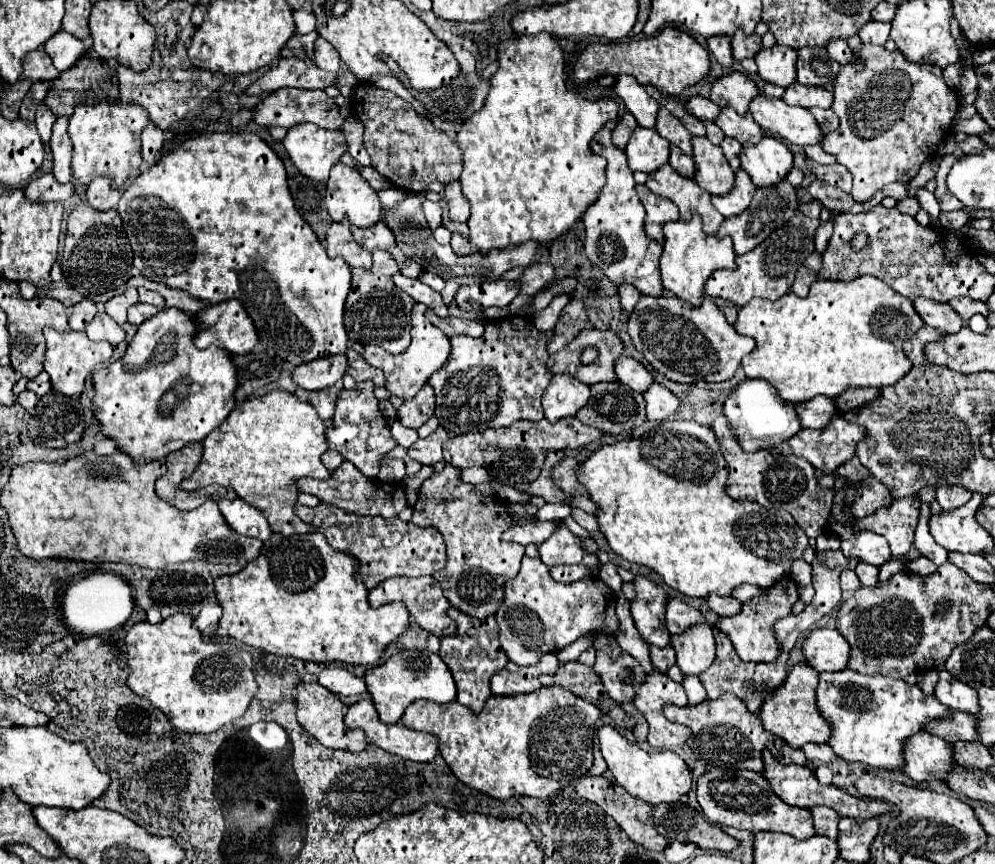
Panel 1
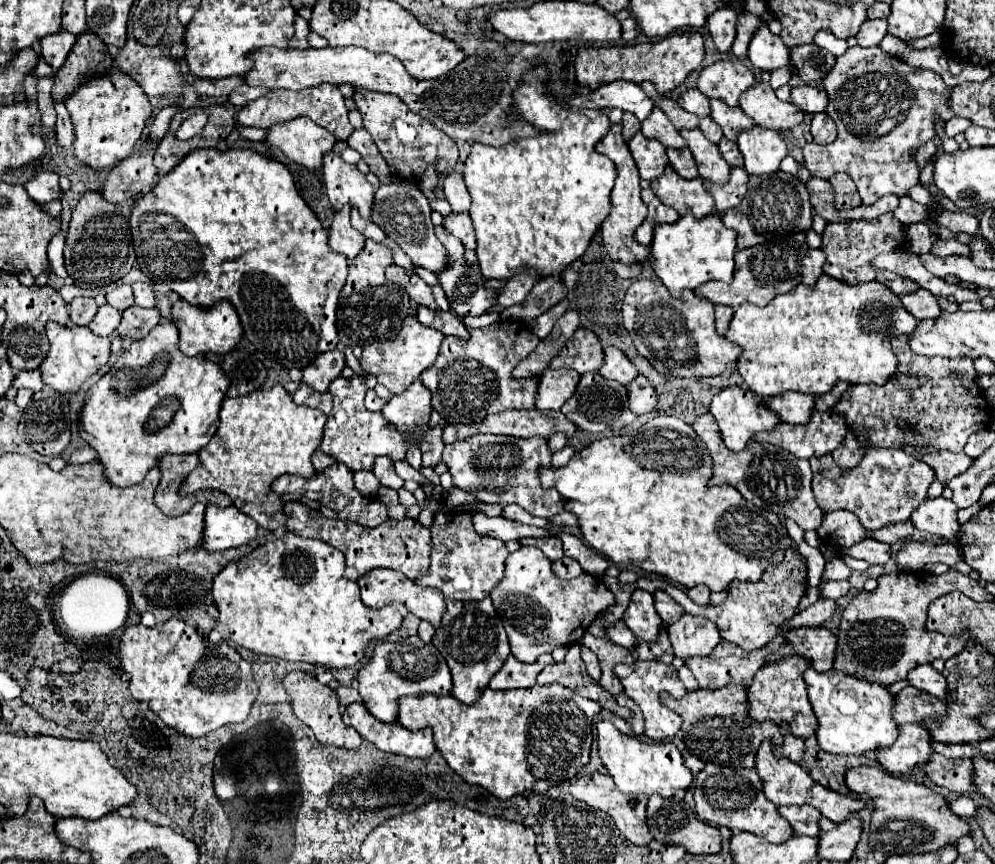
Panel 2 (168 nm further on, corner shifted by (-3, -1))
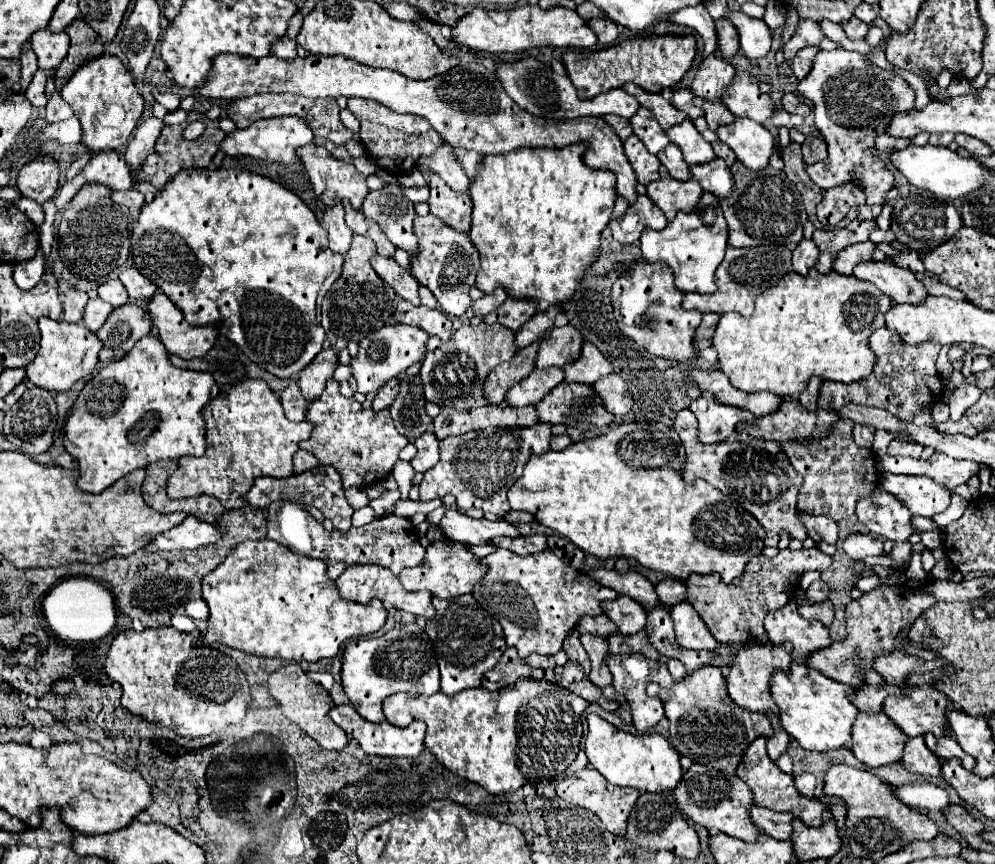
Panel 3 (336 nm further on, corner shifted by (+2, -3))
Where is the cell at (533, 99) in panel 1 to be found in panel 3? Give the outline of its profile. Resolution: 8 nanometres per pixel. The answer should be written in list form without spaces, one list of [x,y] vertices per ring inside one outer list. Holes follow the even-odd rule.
[[[571,144],[563,150],[521,148],[501,156],[483,156],[479,176],[469,188],[473,200],[469,238],[481,256],[481,270],[475,286],[483,294],[491,294],[495,288],[505,288],[511,298],[535,300],[541,312],[553,304],[565,304],[573,298],[585,270],[599,258],[601,232],[611,220],[617,198],[613,172],[585,166],[581,154],[583,144]]]

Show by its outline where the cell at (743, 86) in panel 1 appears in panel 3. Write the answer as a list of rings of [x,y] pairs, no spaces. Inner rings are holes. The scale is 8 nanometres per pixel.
[[[709,54],[695,72],[691,92],[705,100],[721,100],[723,88],[733,80],[735,68],[721,56]]]

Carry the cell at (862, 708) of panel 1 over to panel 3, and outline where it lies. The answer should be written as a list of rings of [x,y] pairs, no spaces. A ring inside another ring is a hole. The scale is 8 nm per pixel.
[[[793,664],[789,670],[775,670],[769,682],[769,690],[773,700],[781,712],[781,726],[785,732],[799,742],[805,750],[833,750],[833,748],[849,748],[849,734],[853,720],[857,716],[857,708],[849,700],[851,686],[835,682],[821,672],[807,668],[805,664]]]

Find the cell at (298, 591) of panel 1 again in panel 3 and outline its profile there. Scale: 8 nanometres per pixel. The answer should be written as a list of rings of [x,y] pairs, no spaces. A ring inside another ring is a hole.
[[[273,540],[241,542],[203,578],[201,590],[209,606],[203,644],[221,644],[265,658],[295,662],[333,658],[345,640],[369,636],[387,620],[381,600],[359,604],[341,598],[335,582],[325,576],[323,560],[289,552]]]

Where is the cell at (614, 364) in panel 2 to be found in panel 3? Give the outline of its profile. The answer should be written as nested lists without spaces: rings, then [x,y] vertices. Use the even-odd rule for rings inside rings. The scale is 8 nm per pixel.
[[[583,342],[579,358],[575,362],[565,364],[563,372],[565,372],[565,382],[593,384],[593,380],[599,380],[601,376],[611,374],[613,366],[591,342]]]

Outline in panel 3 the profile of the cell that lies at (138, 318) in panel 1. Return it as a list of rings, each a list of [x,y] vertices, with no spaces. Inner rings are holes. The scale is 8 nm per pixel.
[[[123,304],[109,314],[105,324],[97,330],[97,338],[113,352],[129,352],[135,342],[149,332],[149,314],[137,304]]]

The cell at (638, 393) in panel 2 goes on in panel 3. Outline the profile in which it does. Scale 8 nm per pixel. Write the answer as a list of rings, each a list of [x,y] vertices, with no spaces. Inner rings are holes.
[[[607,374],[601,380],[593,382],[591,388],[601,398],[601,406],[605,410],[609,410],[611,414],[619,414],[619,416],[629,414],[633,400],[631,400],[631,396],[627,392],[627,384],[623,382],[621,376]]]

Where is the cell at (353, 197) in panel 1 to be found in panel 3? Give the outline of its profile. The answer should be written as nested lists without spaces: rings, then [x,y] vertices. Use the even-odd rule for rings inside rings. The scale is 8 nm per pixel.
[[[305,144],[305,146],[297,148],[297,158],[305,166],[305,172],[313,186],[313,192],[325,206],[331,206],[333,200],[337,198],[337,200],[349,200],[355,210],[361,210],[361,204],[363,204],[369,188],[367,188],[365,176],[361,172],[357,172],[357,168],[351,162],[331,156],[323,146],[317,146],[317,144]]]

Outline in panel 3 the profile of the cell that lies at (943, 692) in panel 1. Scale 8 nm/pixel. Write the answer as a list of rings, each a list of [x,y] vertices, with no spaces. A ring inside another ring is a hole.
[[[895,650],[895,652],[881,652],[873,658],[873,670],[877,674],[883,676],[885,682],[889,684],[903,684],[907,674],[913,672],[913,668],[925,664],[923,660],[915,658],[915,656],[909,656],[901,650]]]

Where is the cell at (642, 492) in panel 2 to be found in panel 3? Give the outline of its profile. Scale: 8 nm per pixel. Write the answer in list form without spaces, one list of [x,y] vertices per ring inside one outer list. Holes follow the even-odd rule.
[[[625,422],[607,434],[575,442],[565,450],[547,450],[545,454],[531,456],[521,478],[509,488],[507,498],[511,510],[531,512],[539,524],[569,538],[585,554],[601,560],[629,556],[645,568],[679,580],[685,580],[693,572],[717,572],[729,584],[741,576],[749,556],[761,554],[765,532],[749,512],[711,484],[703,480],[685,484],[681,480],[683,464],[681,440],[671,426]]]

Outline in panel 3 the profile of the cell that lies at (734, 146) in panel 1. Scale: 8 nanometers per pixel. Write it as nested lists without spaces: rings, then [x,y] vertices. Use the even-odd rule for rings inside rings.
[[[715,140],[715,142],[711,142],[711,146],[713,146],[713,150],[715,150],[717,158],[725,160],[725,164],[727,164],[727,166],[731,166],[731,164],[737,160],[737,158],[735,158],[735,154],[733,154],[733,150],[731,150],[729,146],[725,146],[721,140]]]

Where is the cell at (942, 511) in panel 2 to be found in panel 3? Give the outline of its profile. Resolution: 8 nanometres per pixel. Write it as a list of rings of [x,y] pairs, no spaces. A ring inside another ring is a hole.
[[[881,472],[879,484],[887,492],[893,492],[893,496],[897,496],[913,516],[931,518],[939,512],[945,512],[949,506],[951,492],[947,488],[941,488],[927,476],[899,476]]]

